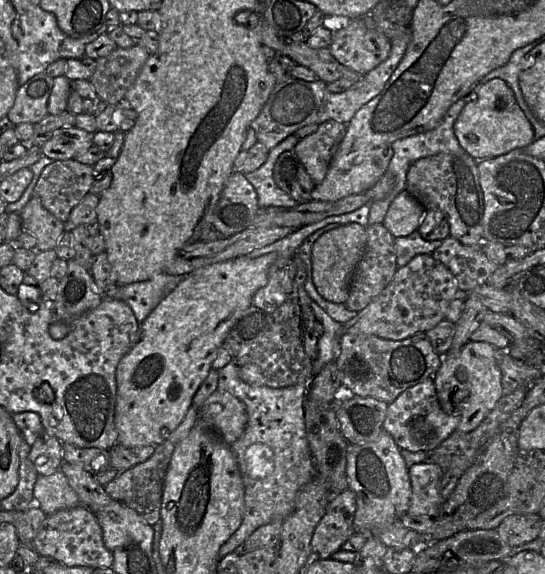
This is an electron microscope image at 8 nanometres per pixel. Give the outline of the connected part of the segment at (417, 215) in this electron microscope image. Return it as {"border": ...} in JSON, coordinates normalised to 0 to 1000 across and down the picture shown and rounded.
{"border":[[[745,331],[717,354],[705,394],[727,413],[743,413],[769,399],[782,364]]]}

